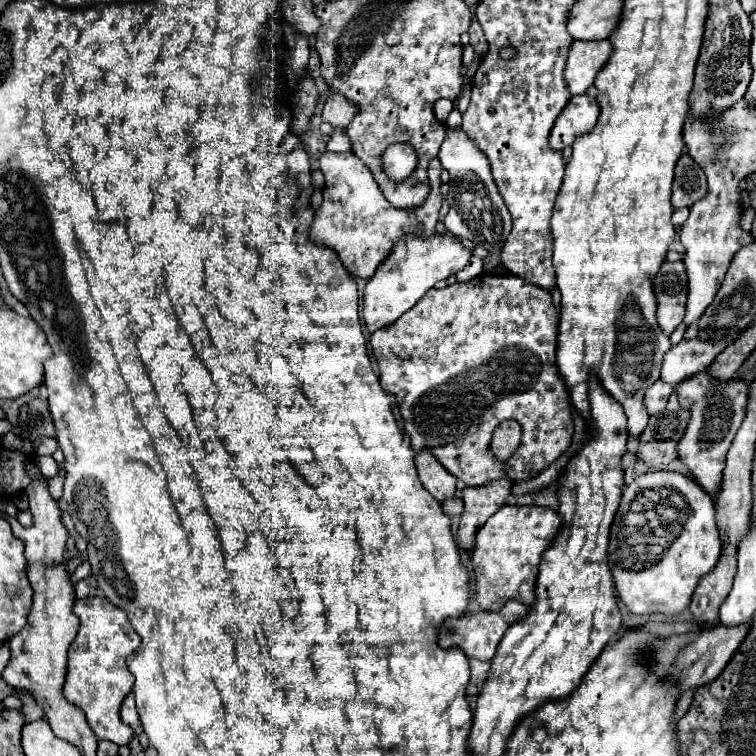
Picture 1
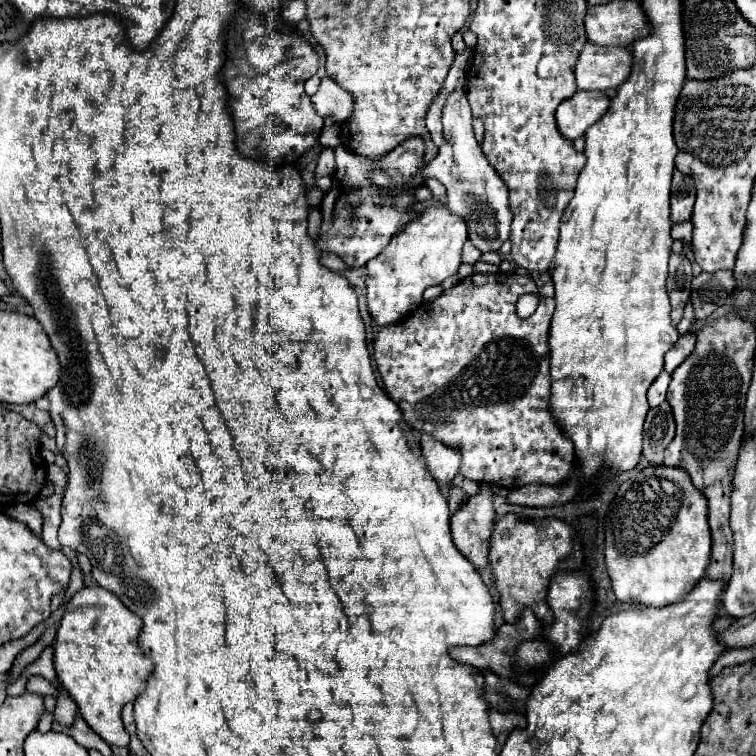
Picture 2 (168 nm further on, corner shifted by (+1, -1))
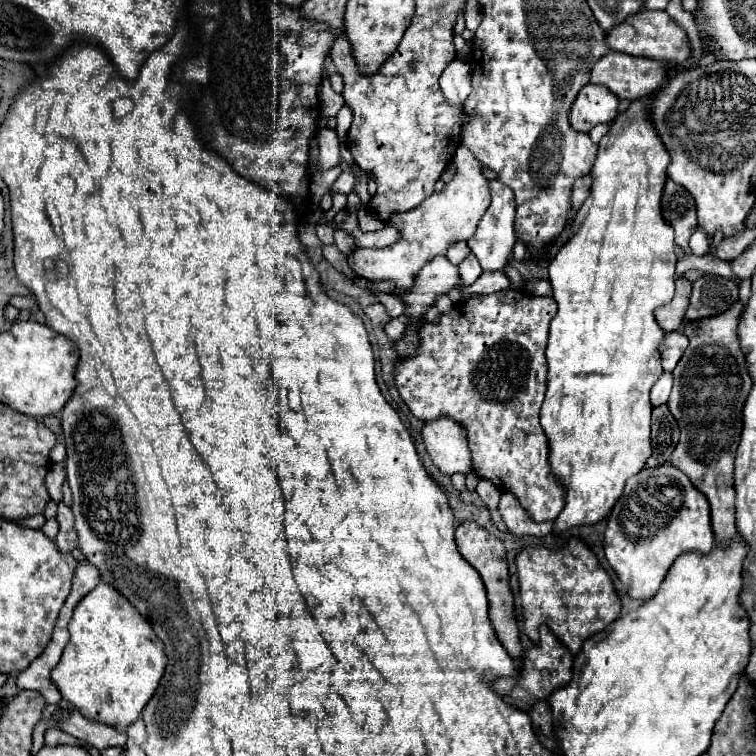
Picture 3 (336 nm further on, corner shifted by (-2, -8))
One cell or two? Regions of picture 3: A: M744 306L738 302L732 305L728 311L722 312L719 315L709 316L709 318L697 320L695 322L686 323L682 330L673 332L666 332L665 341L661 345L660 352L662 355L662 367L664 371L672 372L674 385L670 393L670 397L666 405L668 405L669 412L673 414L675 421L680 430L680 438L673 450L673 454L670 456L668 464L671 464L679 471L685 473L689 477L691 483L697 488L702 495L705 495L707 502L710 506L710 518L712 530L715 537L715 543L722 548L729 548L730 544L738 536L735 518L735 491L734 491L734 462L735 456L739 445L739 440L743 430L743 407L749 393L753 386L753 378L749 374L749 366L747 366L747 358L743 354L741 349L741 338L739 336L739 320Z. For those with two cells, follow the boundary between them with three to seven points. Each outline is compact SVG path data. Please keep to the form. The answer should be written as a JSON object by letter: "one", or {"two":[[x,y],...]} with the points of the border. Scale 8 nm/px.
{"A":{"two":[[682,330],[681,332],[688,339],[688,345],[673,371]]}}

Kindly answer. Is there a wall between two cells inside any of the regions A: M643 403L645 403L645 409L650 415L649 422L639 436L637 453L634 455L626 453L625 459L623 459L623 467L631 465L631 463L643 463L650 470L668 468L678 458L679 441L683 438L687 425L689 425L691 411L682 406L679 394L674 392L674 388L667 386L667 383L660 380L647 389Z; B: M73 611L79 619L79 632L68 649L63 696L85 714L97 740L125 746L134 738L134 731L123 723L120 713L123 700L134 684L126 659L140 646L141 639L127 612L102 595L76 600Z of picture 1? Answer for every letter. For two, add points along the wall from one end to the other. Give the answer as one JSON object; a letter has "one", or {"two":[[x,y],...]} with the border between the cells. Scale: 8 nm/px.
{"A":{"two":[[673,391],[668,397],[666,405],[657,414],[650,416]]},"B":"one"}

